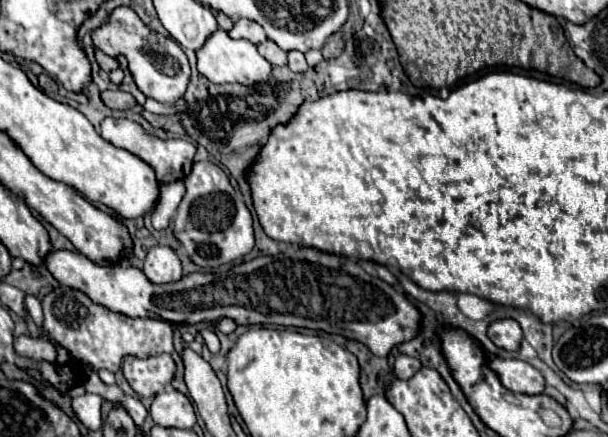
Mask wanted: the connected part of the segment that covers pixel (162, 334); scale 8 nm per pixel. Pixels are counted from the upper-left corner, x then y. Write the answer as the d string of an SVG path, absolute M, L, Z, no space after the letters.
M58 287L42 299L44 329L52 339L70 351L70 357L78 369L108 369L118 371L124 357L154 357L162 353L174 353L172 323L162 319L132 319L120 313L112 313L106 307L94 303L82 291L70 287Z

